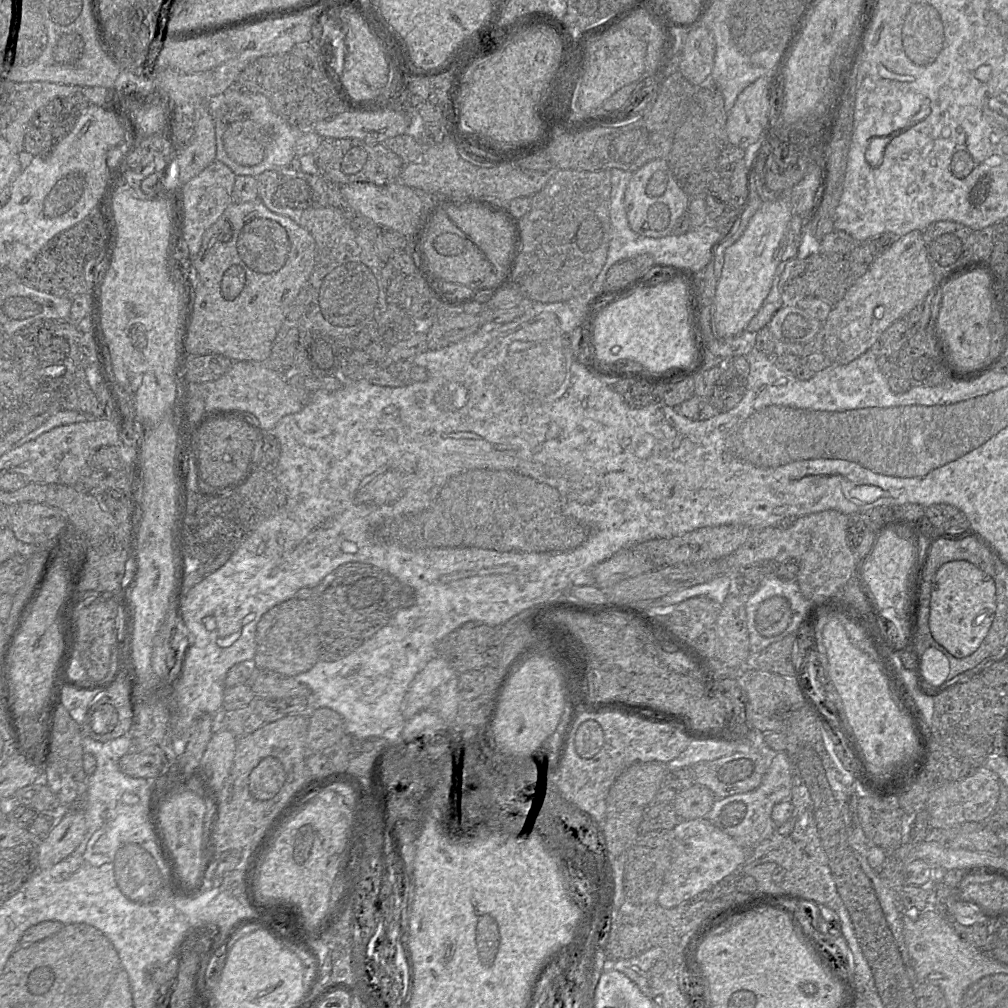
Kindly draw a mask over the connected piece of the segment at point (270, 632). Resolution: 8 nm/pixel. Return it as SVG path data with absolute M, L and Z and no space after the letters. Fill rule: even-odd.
M293 597L267 611L257 623L253 666L293 676L311 669L319 660L319 599Z

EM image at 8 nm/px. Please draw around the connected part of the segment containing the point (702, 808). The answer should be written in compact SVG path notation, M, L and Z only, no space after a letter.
M695 783L678 792L672 804L680 819L693 820L705 818L715 800L715 795L707 787Z

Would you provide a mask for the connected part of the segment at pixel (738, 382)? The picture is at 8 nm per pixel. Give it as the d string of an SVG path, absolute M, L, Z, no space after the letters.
M724 370L716 382L710 402L718 413L725 413L736 407L746 393L746 378L735 370Z

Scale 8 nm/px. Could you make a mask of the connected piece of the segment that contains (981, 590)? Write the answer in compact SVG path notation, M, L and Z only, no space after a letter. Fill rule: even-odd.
M956 559L938 569L932 582L929 628L933 639L950 655L957 659L972 655L987 636L995 611L995 583L977 566Z

